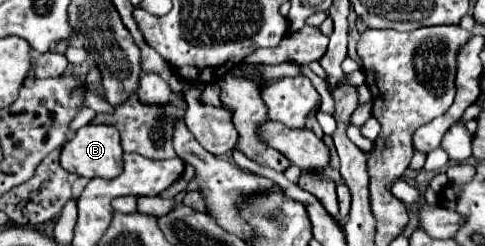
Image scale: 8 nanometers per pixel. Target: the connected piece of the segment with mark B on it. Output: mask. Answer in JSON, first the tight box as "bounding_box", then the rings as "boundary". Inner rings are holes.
{"bounding_box":[60,125,122,179],"boundary":[[[86,125],[76,131],[74,139],[70,139],[62,147],[60,163],[66,171],[76,173],[80,177],[102,177],[102,179],[114,179],[120,175],[122,169],[122,147],[120,147],[120,133],[116,127],[108,125]]]}

